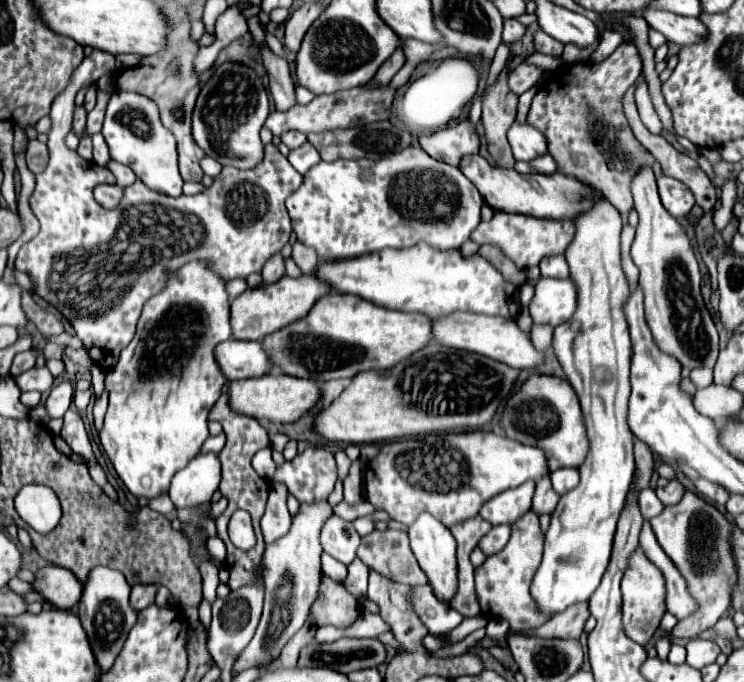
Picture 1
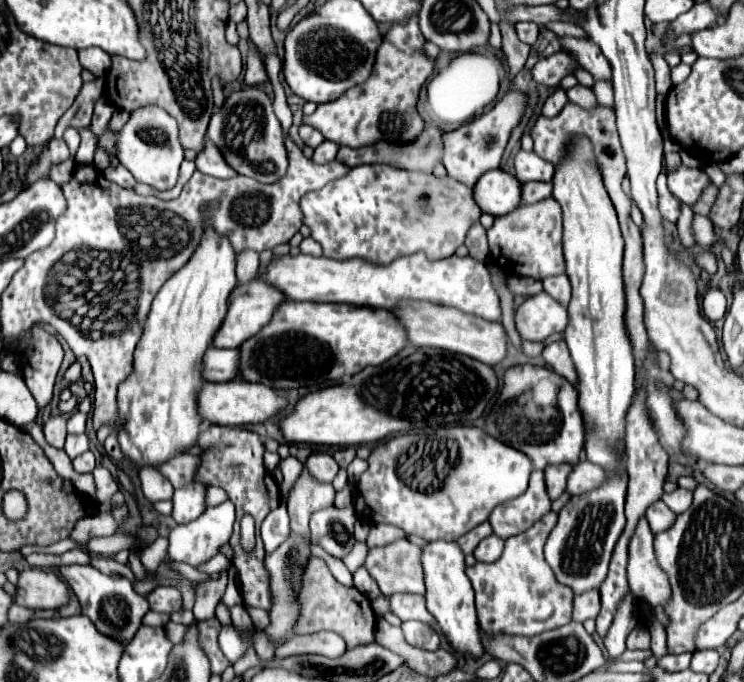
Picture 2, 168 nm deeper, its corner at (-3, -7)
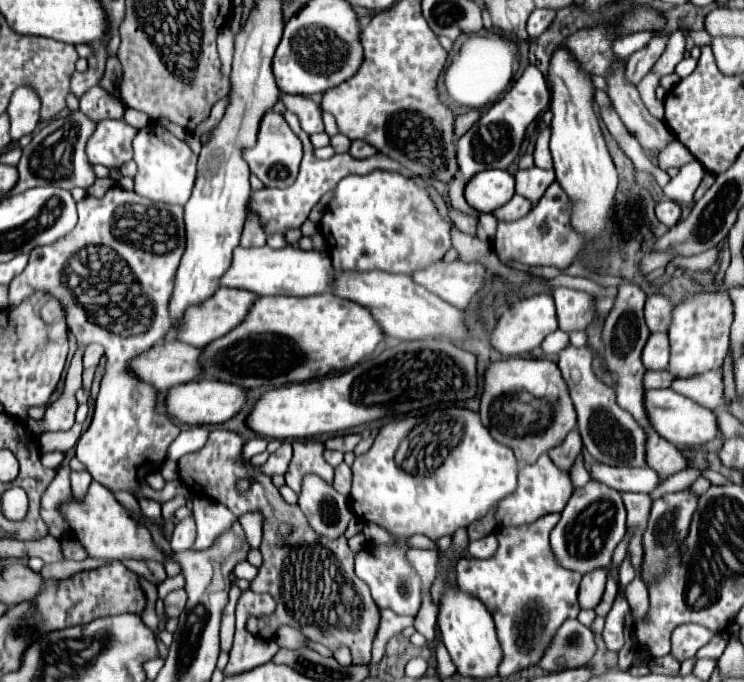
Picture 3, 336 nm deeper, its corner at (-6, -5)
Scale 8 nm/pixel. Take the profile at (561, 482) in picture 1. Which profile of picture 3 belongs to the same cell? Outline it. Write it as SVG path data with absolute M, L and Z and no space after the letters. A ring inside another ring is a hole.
M591 463L589 475L593 481L599 481L607 487L617 491L637 491L637 493L651 493L659 485L659 477L655 477L653 469L641 467L611 467L605 463Z

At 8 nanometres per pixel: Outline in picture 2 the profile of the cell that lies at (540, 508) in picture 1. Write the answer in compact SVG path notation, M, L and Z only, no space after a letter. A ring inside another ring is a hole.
M562 463L560 467L546 467L544 475L546 475L546 487L548 487L548 495L550 499L558 499L564 491L566 491L566 479L572 471L572 465Z

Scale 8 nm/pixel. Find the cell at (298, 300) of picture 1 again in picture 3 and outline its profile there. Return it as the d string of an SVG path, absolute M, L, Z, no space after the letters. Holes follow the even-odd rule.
M221 287L207 305L199 305L199 309L187 313L187 333L183 333L179 341L207 347L241 325L255 301L257 295L251 291Z

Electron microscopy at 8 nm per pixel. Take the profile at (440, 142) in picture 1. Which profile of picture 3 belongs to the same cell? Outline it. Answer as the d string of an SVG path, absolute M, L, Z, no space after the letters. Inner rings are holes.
M529 65L525 73L513 83L513 87L505 93L505 97L495 101L481 115L481 119L457 141L457 165L465 181L469 181L475 173L485 169L507 169L509 163L519 153L525 129L545 109L547 103L549 103L549 89L543 79L543 73L537 67Z

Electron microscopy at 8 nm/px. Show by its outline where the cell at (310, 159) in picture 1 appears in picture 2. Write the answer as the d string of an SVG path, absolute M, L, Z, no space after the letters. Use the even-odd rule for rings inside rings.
M322 141L316 149L314 149L314 161L316 163L328 163L332 159L336 159L336 151L340 149L338 143L332 141Z

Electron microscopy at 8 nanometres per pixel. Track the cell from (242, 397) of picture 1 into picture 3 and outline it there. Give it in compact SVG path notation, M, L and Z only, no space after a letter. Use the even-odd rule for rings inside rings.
M199 379L187 385L171 387L167 395L167 411L189 425L219 425L233 419L239 411L243 411L247 403L247 391L239 385L231 385L217 379Z

